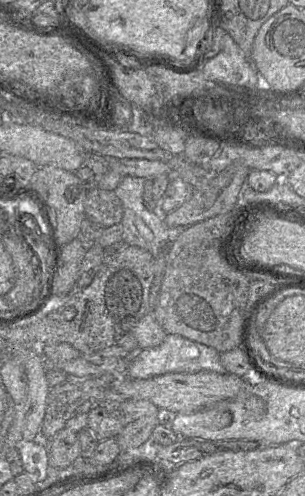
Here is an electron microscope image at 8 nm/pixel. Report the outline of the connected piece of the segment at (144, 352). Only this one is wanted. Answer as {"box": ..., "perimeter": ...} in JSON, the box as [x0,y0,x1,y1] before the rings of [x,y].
{"box":[127,334,227,379],"perimeter":[[[167,334],[163,342],[153,348],[139,349],[129,364],[127,377],[132,379],[149,379],[168,373],[197,373],[211,371],[227,373],[220,362],[220,353],[209,346],[192,341],[176,334]]]}

